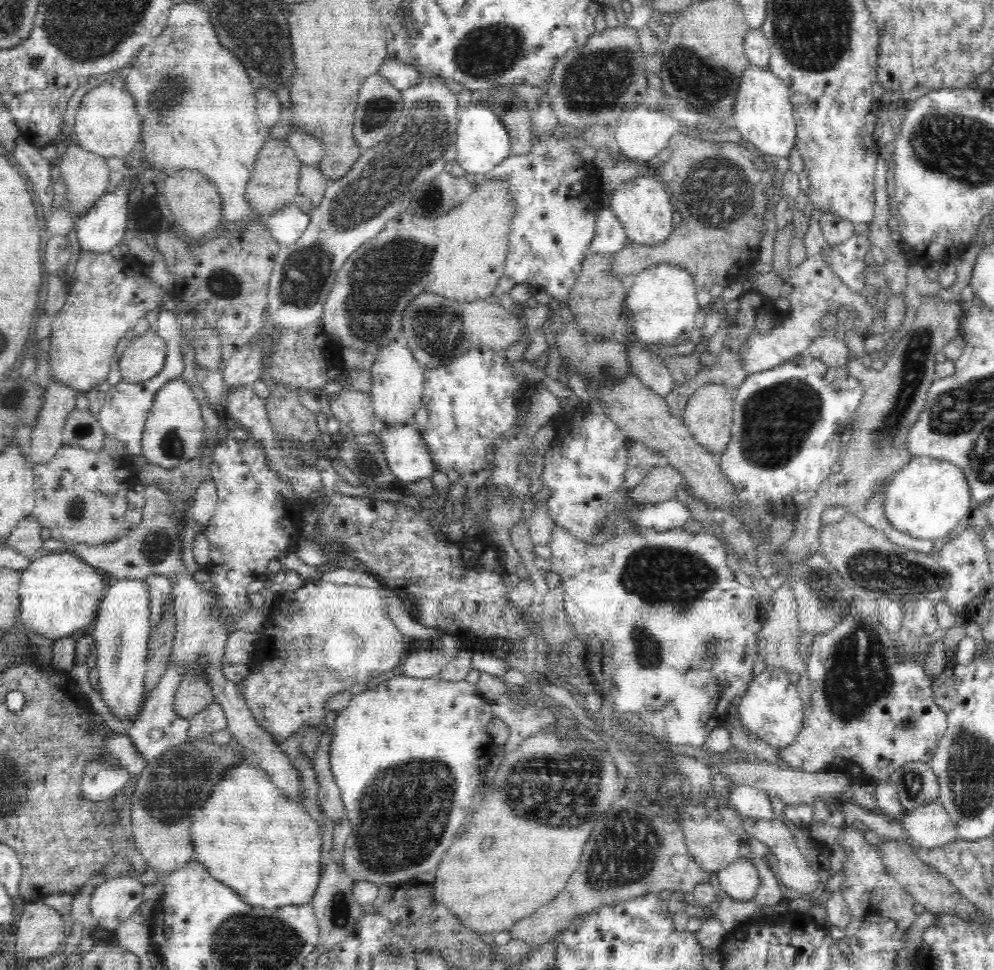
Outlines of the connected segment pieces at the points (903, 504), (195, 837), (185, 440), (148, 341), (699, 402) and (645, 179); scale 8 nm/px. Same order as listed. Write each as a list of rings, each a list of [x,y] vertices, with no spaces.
[[[926,456],[912,458],[896,471],[892,482],[883,484],[882,491],[884,513],[890,525],[920,539],[948,539],[950,532],[962,525],[973,508],[964,471],[951,462]]]
[[[248,762],[238,763],[236,766],[230,767],[228,772],[224,772],[222,780],[220,780],[216,788],[212,790],[210,798],[206,800],[206,804],[194,814],[194,822],[192,822],[192,830],[190,830],[190,834],[192,834],[192,845],[196,852],[196,859],[194,860],[204,865],[206,870],[216,880],[223,882],[226,886],[229,886],[232,890],[238,892],[238,894],[242,896],[242,899],[252,905],[260,905],[273,909],[283,906],[298,906],[299,904],[310,903],[318,888],[322,872],[322,869],[320,868],[322,839],[319,826],[320,823],[312,820],[302,804],[296,803],[287,797],[284,798],[282,791],[272,783],[267,772],[250,765]]]
[[[181,378],[170,380],[158,389],[150,407],[142,435],[142,456],[149,462],[168,470],[198,458],[204,438],[204,420],[200,404],[191,385]]]
[[[155,329],[133,338],[119,358],[121,381],[138,384],[157,376],[165,368],[166,352],[166,342],[156,334]]]
[[[707,383],[690,396],[682,418],[698,444],[712,454],[722,454],[730,443],[733,423],[733,393],[722,383]]]
[[[650,173],[630,177],[621,182],[610,192],[609,207],[624,227],[629,242],[636,245],[652,246],[667,239],[674,230],[672,226],[672,204],[664,183],[656,175]]]

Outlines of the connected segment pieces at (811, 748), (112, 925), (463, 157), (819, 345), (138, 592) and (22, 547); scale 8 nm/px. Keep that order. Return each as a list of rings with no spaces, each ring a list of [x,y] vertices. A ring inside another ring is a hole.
[[[858,593],[848,603],[845,615],[841,621],[836,623],[833,629],[826,632],[816,633],[813,638],[811,654],[807,662],[807,673],[809,682],[812,684],[810,704],[805,705],[805,715],[802,730],[798,733],[796,740],[789,744],[785,749],[779,749],[778,755],[783,764],[789,767],[800,769],[804,772],[841,772],[851,779],[853,778],[874,778],[876,782],[888,780],[889,776],[906,763],[924,761],[926,763],[932,758],[934,750],[938,746],[938,742],[942,740],[947,729],[946,713],[934,701],[934,693],[932,693],[933,679],[924,673],[923,666],[913,666],[912,664],[902,664],[898,658],[897,650],[899,643],[895,636],[888,632],[888,629],[882,625],[878,618],[878,605],[876,605],[875,597],[867,593]]]
[[[137,873],[122,874],[100,884],[90,899],[90,910],[98,928],[111,933],[128,921],[138,910],[144,887]]]
[[[474,100],[468,107],[464,107],[459,114],[457,126],[455,160],[465,172],[474,175],[486,174],[492,168],[498,166],[500,162],[508,158],[511,153],[511,140],[509,132],[502,124],[498,116],[494,115],[492,109],[484,104],[478,104]]]
[[[823,335],[809,347],[808,355],[814,360],[821,360],[828,367],[846,369],[849,367],[848,356],[851,355],[851,352],[842,338]]]
[[[117,579],[110,584],[97,610],[93,632],[97,647],[97,689],[105,704],[122,722],[134,722],[146,702],[144,679],[152,630],[149,608],[150,592],[146,581]]]
[[[31,514],[24,516],[18,522],[18,526],[10,532],[6,545],[33,561],[40,556],[40,548],[43,544],[40,537],[41,529],[42,525],[35,516]]]

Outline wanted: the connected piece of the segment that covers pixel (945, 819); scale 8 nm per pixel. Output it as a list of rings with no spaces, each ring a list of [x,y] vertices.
[[[939,801],[907,812],[899,819],[905,832],[923,848],[936,849],[956,840],[956,824]]]

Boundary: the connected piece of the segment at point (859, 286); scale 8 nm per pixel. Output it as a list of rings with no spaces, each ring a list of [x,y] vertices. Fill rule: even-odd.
[[[854,234],[826,252],[826,265],[830,265],[844,284],[857,293],[864,293],[864,272],[870,262],[871,245],[866,235]]]

